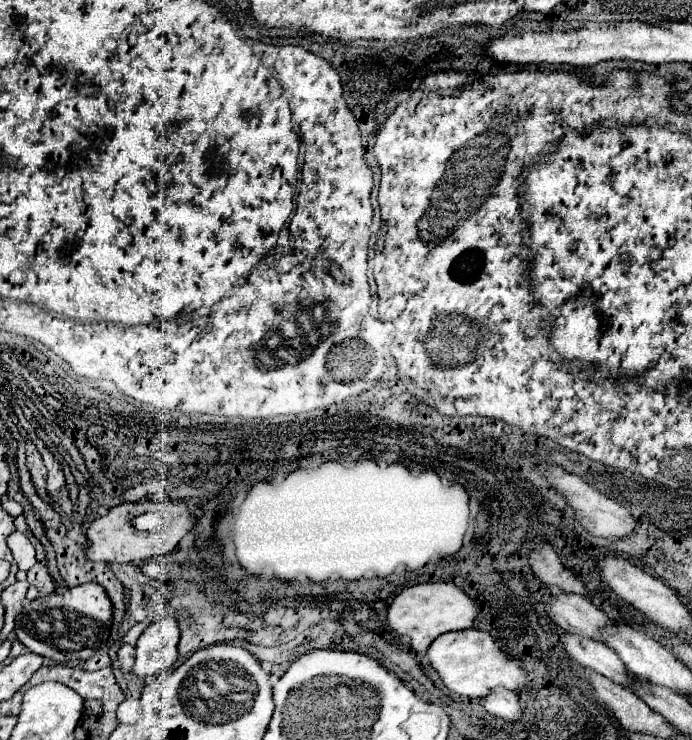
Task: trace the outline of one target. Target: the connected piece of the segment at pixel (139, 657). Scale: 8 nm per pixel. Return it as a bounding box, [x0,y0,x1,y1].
[132,616,180,684]

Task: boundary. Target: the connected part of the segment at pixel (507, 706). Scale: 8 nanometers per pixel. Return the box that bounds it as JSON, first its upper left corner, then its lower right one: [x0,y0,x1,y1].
[478,688,522,720]

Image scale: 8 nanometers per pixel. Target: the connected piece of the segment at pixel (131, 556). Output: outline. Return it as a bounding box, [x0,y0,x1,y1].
[84,500,194,566]

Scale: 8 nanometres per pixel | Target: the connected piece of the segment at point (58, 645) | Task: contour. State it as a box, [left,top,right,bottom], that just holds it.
[16,584,112,662]

